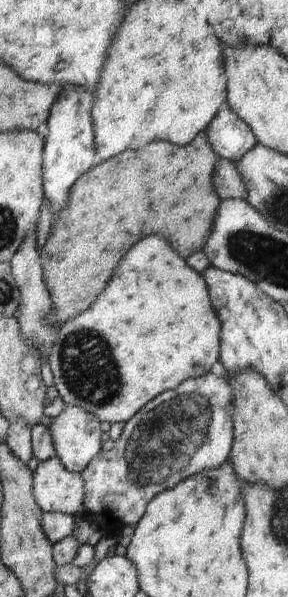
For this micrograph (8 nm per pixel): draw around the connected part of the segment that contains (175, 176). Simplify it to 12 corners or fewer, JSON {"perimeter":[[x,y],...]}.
{"perimeter":[[206,133],[85,172],[39,256],[64,324],[144,236],[202,251],[220,199]]}

